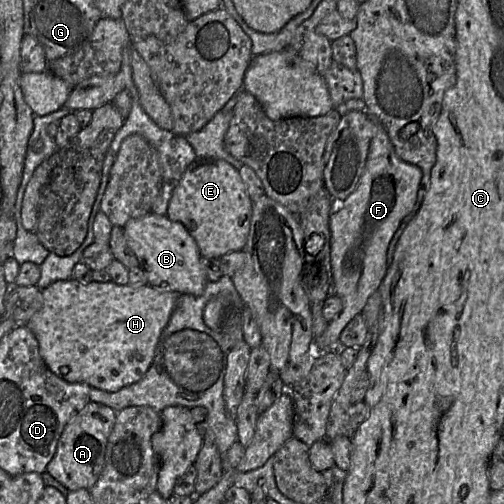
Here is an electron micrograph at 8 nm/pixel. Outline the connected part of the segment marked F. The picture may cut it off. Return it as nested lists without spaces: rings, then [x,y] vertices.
[[[376,122],[364,171],[356,189],[343,206],[330,215],[330,260],[333,294],[341,298],[343,308],[314,341],[315,354],[337,351],[340,334],[360,314],[368,298],[379,288],[387,272],[387,250],[401,221],[411,213],[417,199],[422,172],[396,154],[385,129]]]

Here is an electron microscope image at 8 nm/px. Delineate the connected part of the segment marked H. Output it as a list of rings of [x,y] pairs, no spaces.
[[[73,278],[68,280],[56,281],[46,288],[42,289],[43,305],[27,322],[26,326],[33,332],[38,341],[39,354],[49,370],[59,378],[69,383],[86,383],[90,387],[115,392],[121,388],[138,382],[149,369],[155,354],[156,345],[159,337],[167,325],[170,316],[175,308],[176,299],[179,297],[178,292],[160,291],[149,284],[134,286],[131,284],[118,285],[113,281],[83,283]]]

